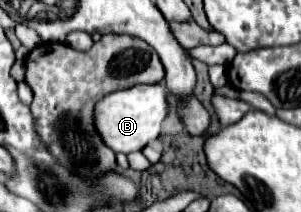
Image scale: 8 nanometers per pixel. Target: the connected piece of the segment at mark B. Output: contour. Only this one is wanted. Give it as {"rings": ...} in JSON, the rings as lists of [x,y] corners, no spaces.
{"rings":[[[161,83],[133,85],[129,89],[115,91],[101,99],[101,103],[97,103],[97,127],[105,143],[109,143],[109,147],[113,147],[115,153],[127,155],[133,151],[141,151],[149,141],[161,135],[161,125],[167,113],[169,113],[167,89]]]}

